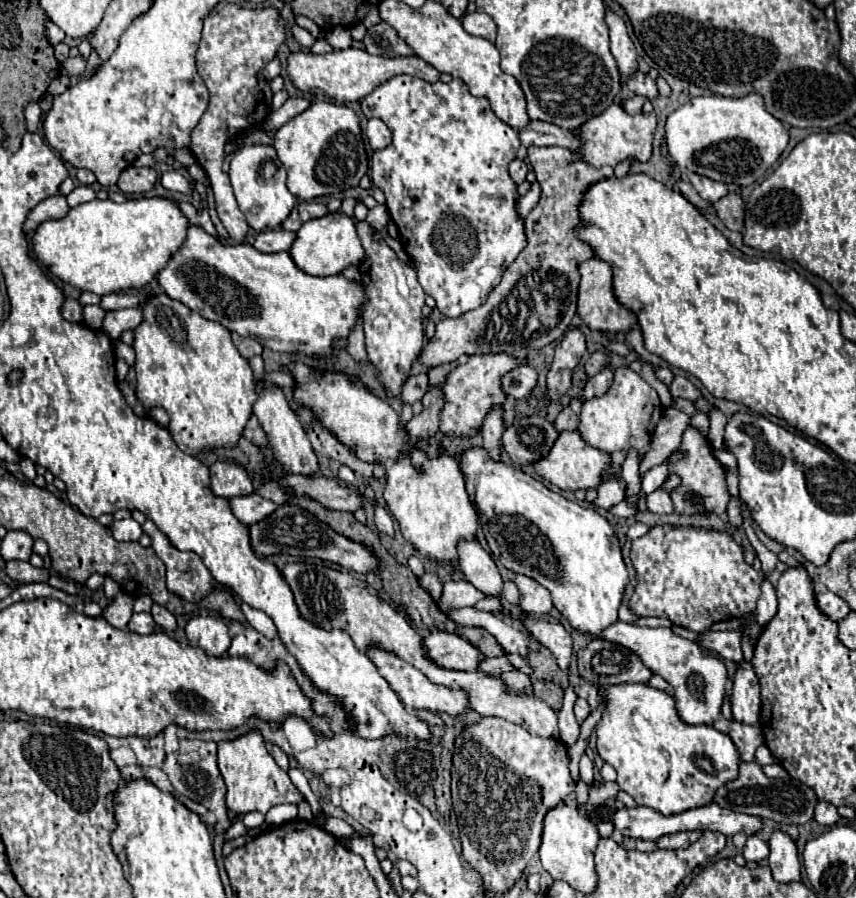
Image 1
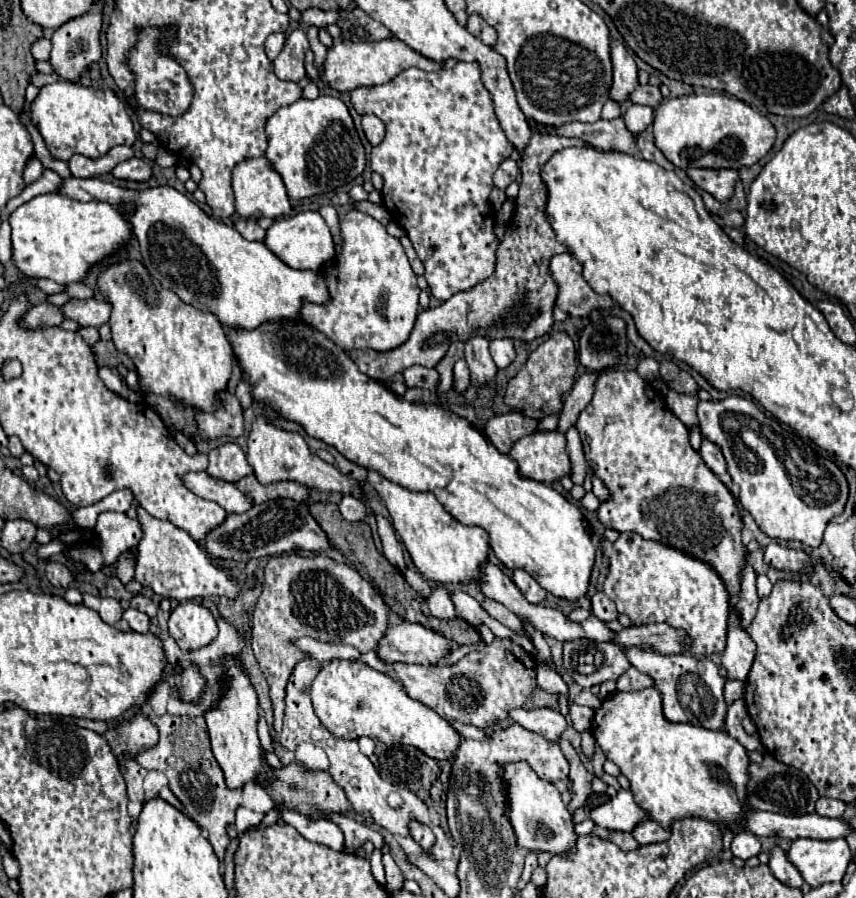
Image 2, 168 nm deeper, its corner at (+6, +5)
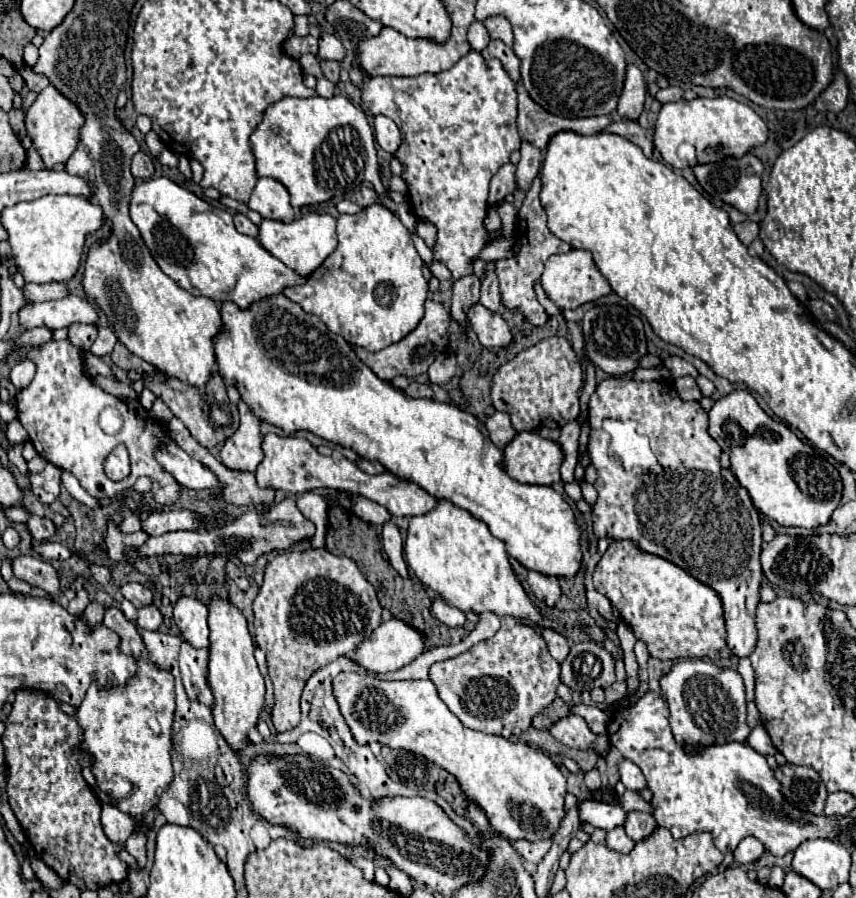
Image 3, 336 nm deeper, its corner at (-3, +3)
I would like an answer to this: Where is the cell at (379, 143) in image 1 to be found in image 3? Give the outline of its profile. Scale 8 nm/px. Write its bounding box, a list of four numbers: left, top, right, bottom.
[374,115,402,153]

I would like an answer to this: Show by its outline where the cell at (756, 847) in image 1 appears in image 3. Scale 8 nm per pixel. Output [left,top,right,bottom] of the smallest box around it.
[734,837,764,865]

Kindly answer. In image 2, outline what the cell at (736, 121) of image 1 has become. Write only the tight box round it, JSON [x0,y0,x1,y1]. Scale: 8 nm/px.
[653,93,777,169]

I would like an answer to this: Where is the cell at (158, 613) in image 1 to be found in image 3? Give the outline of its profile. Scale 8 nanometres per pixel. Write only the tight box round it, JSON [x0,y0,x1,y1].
[120,583,152,609]

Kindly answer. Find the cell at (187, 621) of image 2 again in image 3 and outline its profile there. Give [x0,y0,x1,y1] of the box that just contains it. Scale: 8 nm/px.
[174,597,208,647]

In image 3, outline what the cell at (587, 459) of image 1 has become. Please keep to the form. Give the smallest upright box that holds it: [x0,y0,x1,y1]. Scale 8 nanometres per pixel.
[502,433,564,485]

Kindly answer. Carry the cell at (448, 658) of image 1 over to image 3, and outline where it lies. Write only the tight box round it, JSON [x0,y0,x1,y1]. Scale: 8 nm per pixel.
[352,619,426,673]

